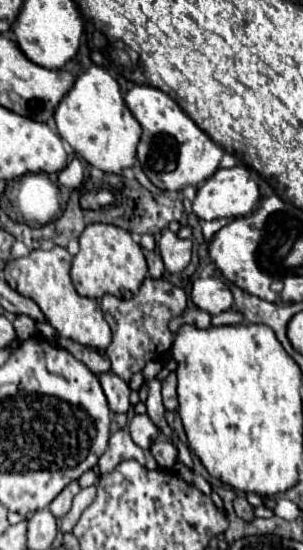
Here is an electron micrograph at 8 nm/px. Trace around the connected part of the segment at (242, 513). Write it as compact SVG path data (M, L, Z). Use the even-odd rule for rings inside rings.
M236 497L234 499L234 511L238 517L250 521L252 519L252 505L246 501L246 497Z

